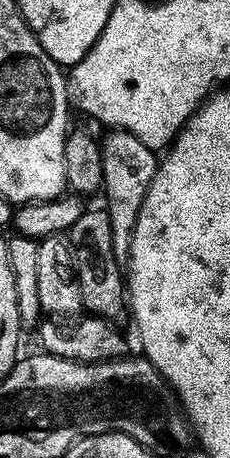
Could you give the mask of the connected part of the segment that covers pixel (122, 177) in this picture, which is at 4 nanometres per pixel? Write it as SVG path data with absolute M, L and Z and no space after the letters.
M113 129L108 134L109 136L101 143L101 156L103 157L101 186L103 196L105 195L103 210L109 214L111 221L113 256L117 258L118 263L125 265L129 262L129 247L135 229L135 221L139 217L143 197L157 172L159 155L147 145L143 145L143 141L139 141L139 137L131 133Z

